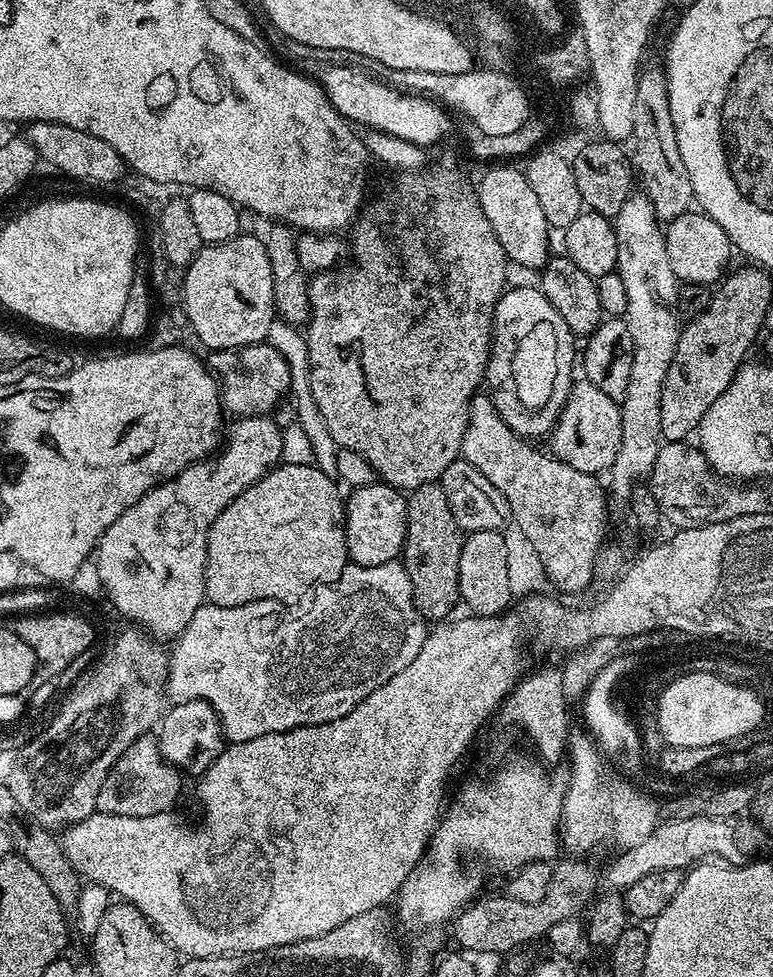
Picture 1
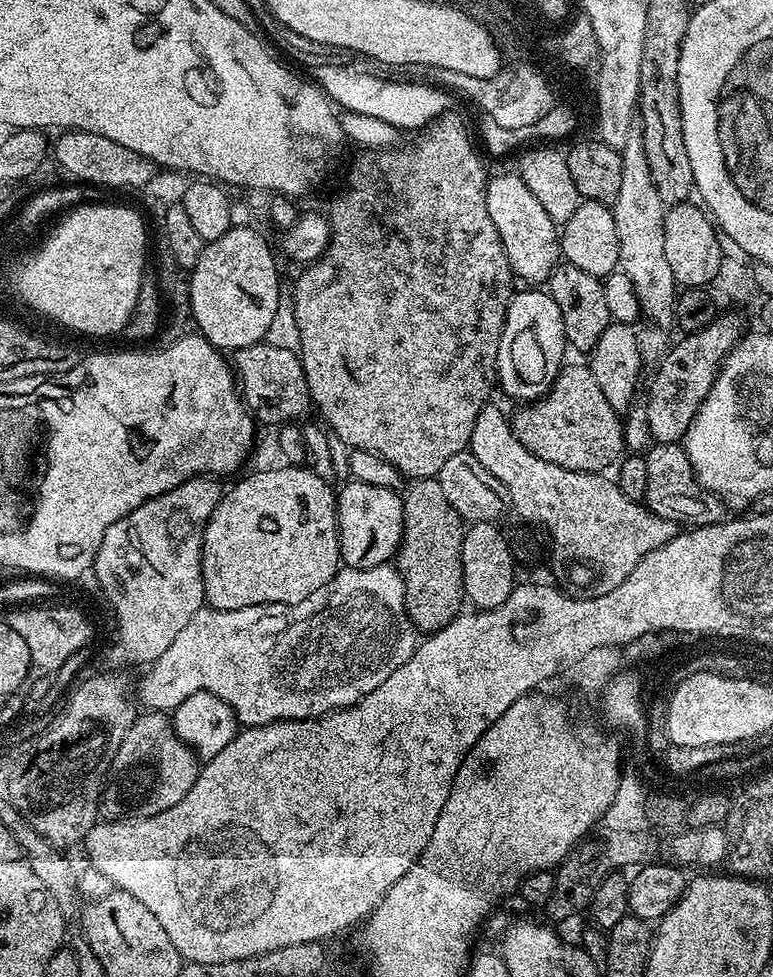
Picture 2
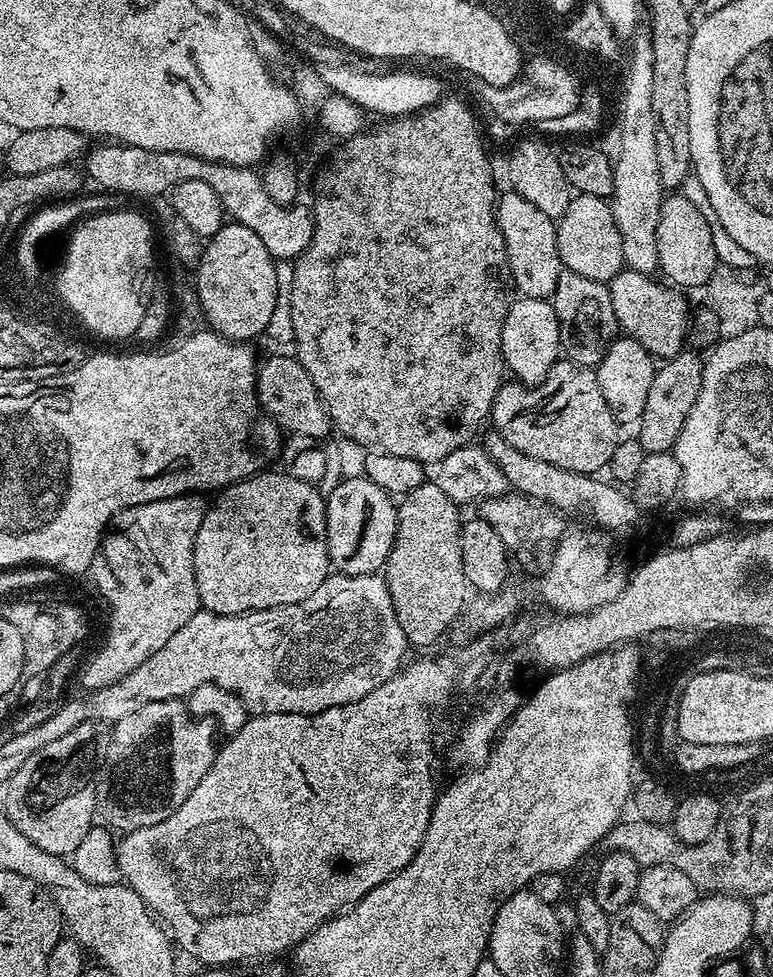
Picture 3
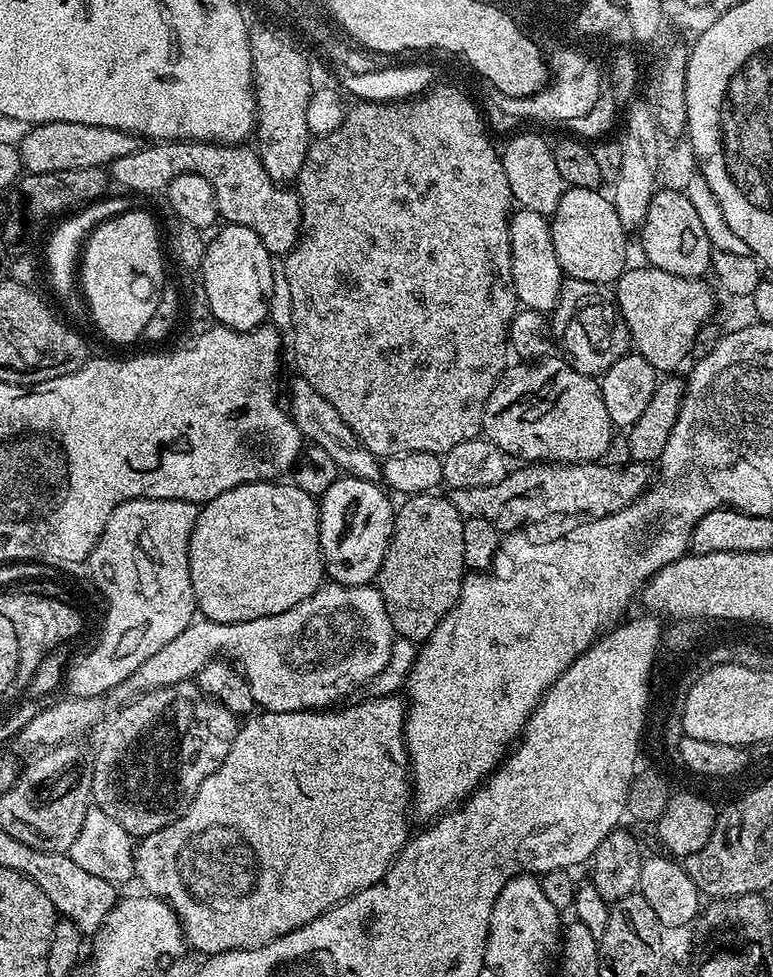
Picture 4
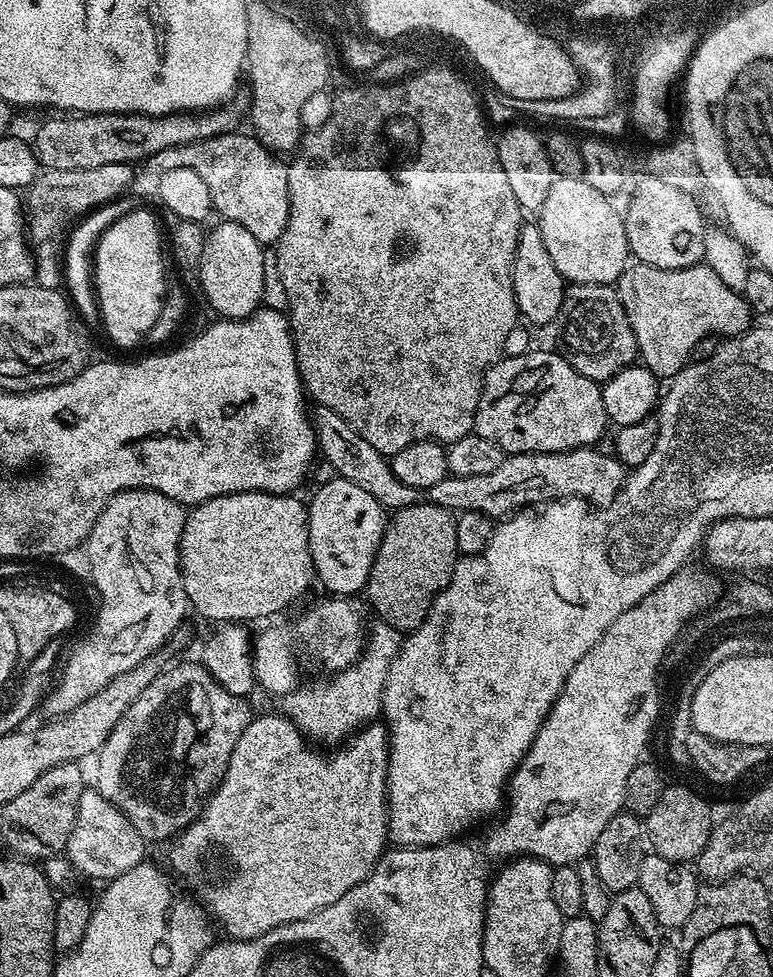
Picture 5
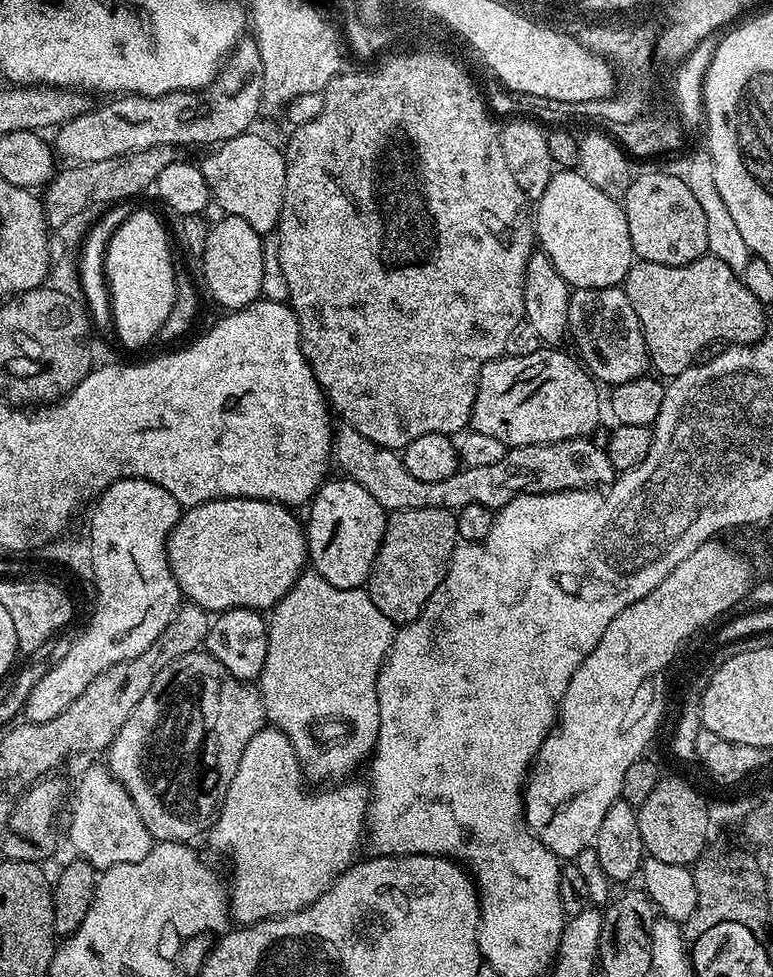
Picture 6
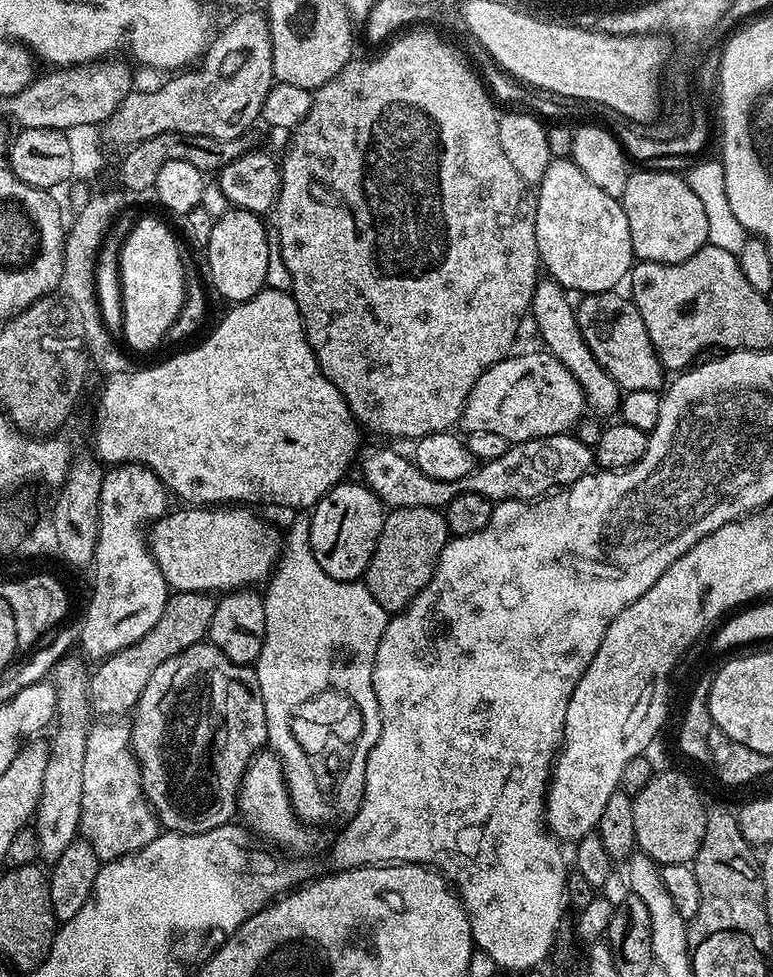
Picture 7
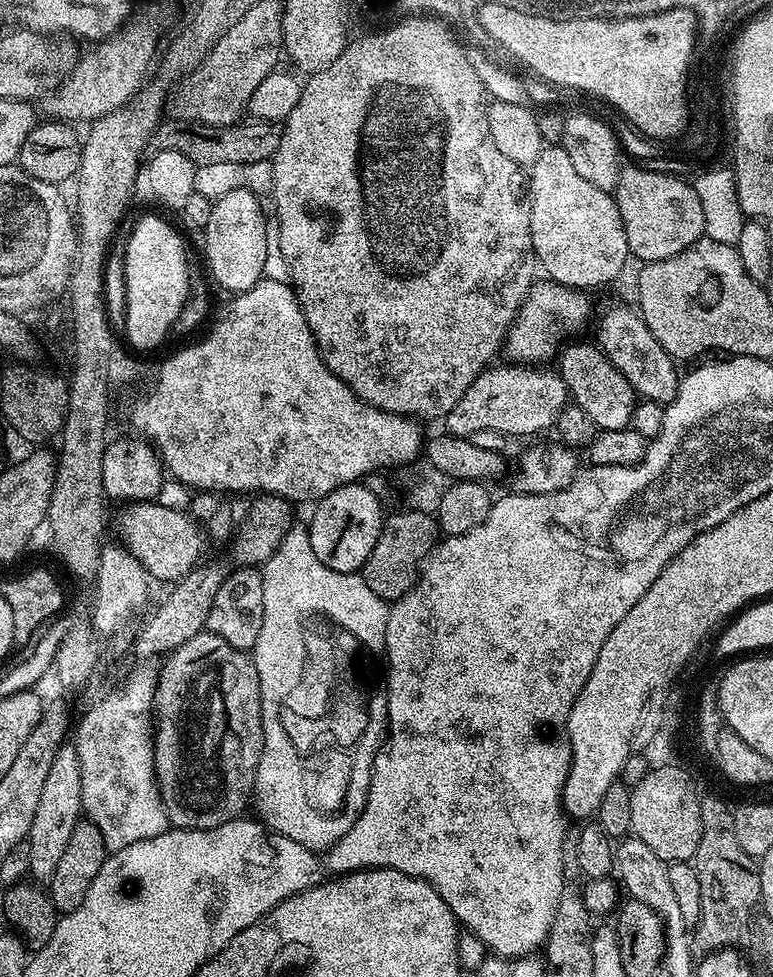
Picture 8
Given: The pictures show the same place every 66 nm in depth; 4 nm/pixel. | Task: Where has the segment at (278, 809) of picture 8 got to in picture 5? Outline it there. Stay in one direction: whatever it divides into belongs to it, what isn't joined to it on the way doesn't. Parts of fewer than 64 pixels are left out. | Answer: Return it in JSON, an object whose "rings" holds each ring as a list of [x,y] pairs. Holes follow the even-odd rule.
{"rings":[[[376,622],[376,625],[371,625],[370,635],[366,640],[366,647],[359,660],[350,668],[345,668],[344,671],[335,673],[328,682],[314,684],[312,686],[297,687],[293,692],[288,693],[283,697],[282,708],[283,715],[288,719],[293,720],[296,727],[304,733],[305,737],[313,741],[326,742],[328,746],[336,746],[341,742],[347,741],[348,737],[353,735],[361,726],[367,725],[369,722],[375,721],[381,715],[382,705],[384,703],[384,687],[386,686],[386,678],[388,671],[392,665],[393,658],[400,652],[402,643],[402,634],[397,628],[391,628],[389,624]]]}

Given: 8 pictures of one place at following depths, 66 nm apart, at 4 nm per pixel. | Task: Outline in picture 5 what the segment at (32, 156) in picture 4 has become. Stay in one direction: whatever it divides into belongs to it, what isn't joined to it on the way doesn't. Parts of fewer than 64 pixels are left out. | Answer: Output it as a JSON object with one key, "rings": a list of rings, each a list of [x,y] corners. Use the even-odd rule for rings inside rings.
{"rings":[[[226,104],[201,113],[172,113],[169,116],[144,116],[136,113],[81,113],[62,118],[44,120],[33,140],[36,159],[45,169],[89,169],[91,167],[137,163],[137,159],[146,160],[159,150],[166,150],[171,146],[185,145],[186,142],[200,141],[202,138],[216,137],[218,134],[235,131],[238,127],[238,114]]]}

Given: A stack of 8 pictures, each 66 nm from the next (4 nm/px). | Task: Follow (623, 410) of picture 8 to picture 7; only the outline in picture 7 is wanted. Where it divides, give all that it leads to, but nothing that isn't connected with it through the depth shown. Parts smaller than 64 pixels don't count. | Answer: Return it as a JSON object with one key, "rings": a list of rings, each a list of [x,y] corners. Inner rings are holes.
{"rings":[[[537,279],[536,289],[532,295],[531,319],[536,319],[536,328],[544,339],[543,347],[551,352],[554,358],[558,358],[558,362],[562,362],[562,366],[566,366],[566,370],[574,374],[578,386],[582,386],[585,405],[591,411],[593,408],[594,411],[601,412],[596,413],[601,417],[608,416],[611,412],[613,415],[620,407],[622,390],[616,385],[614,378],[610,378],[610,374],[606,374],[606,370],[598,366],[594,354],[590,354],[590,346],[586,346],[582,330],[576,321],[573,301],[570,302],[568,299],[569,293],[557,280]]]}

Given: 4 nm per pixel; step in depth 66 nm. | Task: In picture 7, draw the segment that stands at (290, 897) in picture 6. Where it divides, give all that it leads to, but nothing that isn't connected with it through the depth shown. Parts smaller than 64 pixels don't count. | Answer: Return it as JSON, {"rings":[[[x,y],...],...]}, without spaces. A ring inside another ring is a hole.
{"rings":[[[271,750],[257,752],[250,762],[240,783],[238,816],[257,837],[260,835],[264,840],[273,840],[284,848],[304,848],[308,844],[308,828],[292,806],[288,784],[284,781],[284,767]]]}

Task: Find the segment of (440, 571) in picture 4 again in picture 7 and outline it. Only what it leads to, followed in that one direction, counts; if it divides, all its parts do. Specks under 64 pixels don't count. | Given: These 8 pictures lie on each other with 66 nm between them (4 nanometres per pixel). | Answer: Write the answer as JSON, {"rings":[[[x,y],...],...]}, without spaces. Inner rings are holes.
{"rings":[[[391,509],[385,515],[382,534],[378,534],[374,554],[362,577],[370,594],[374,594],[374,602],[378,602],[378,606],[382,606],[389,614],[404,611],[436,573],[436,564],[449,539],[448,517],[441,509]]]}

